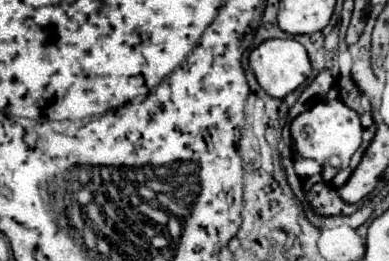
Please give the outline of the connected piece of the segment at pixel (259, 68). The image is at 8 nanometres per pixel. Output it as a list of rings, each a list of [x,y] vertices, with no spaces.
[[[268,39],[250,53],[250,67],[260,83],[260,87],[276,99],[284,99],[288,93],[298,89],[311,74],[312,67],[308,61],[306,49],[296,39]]]

